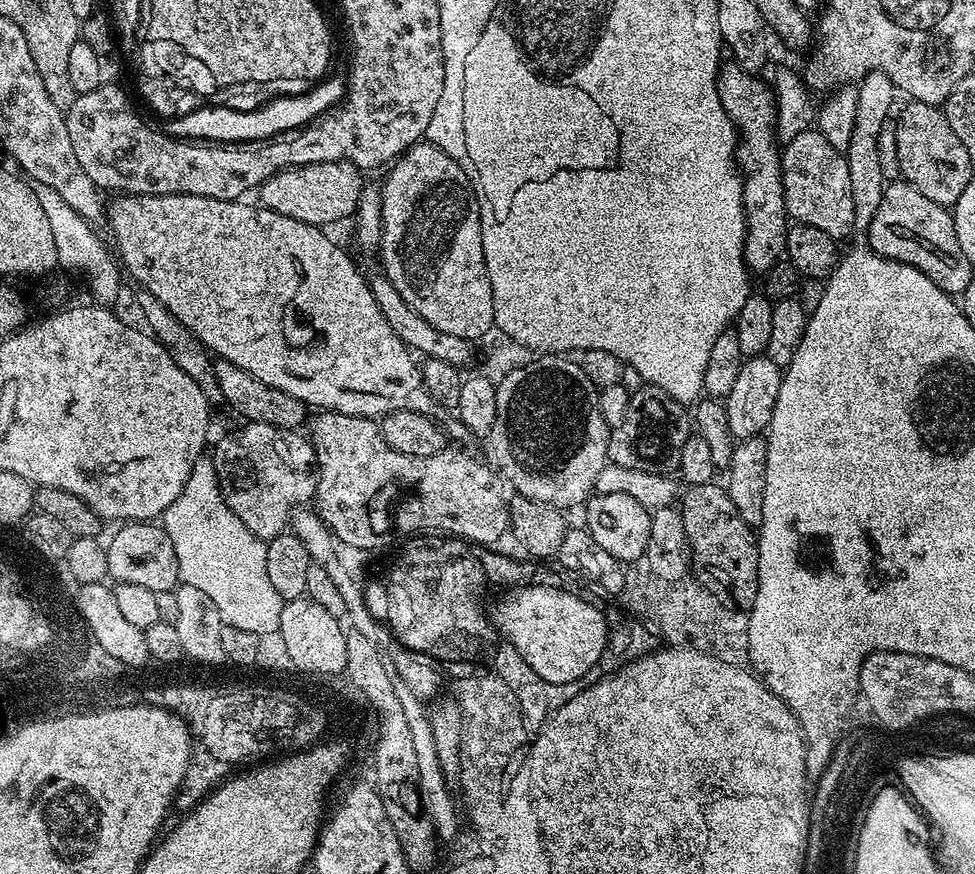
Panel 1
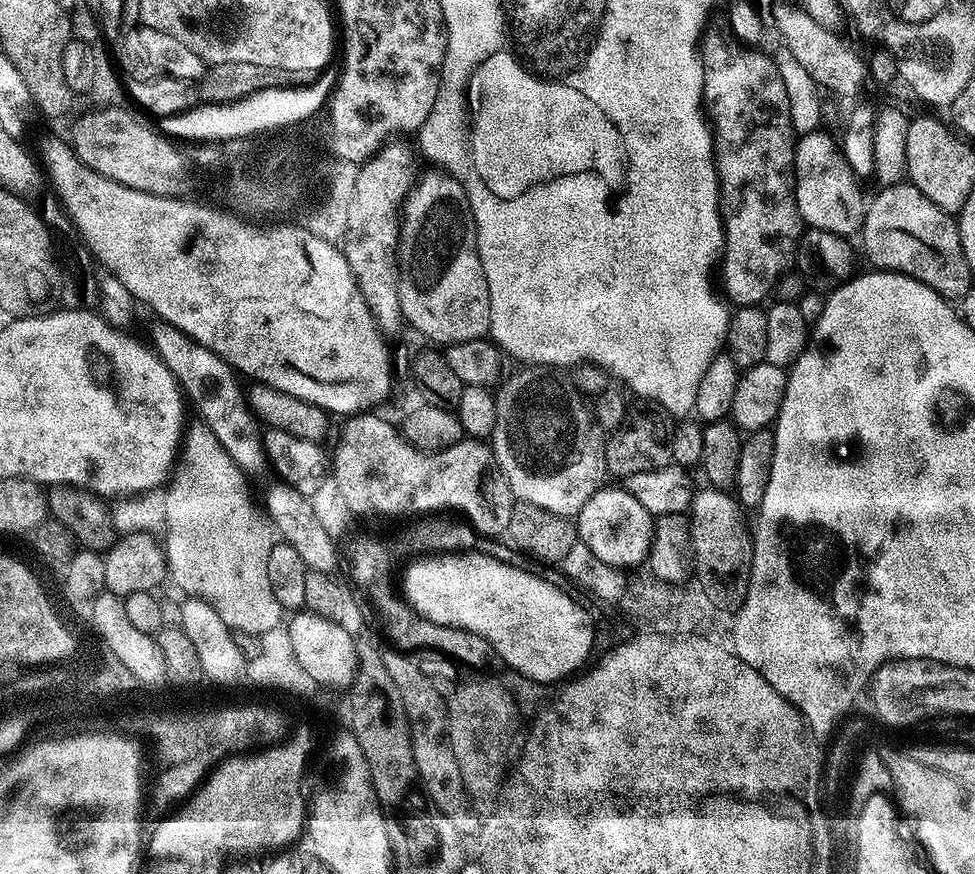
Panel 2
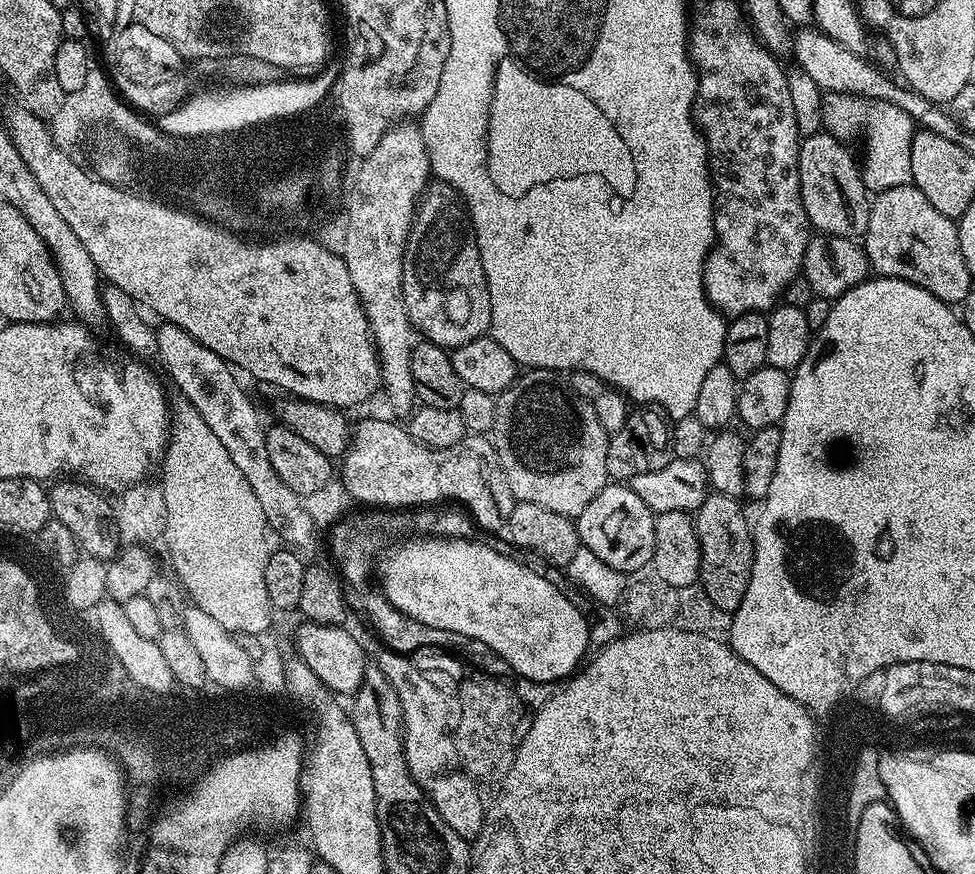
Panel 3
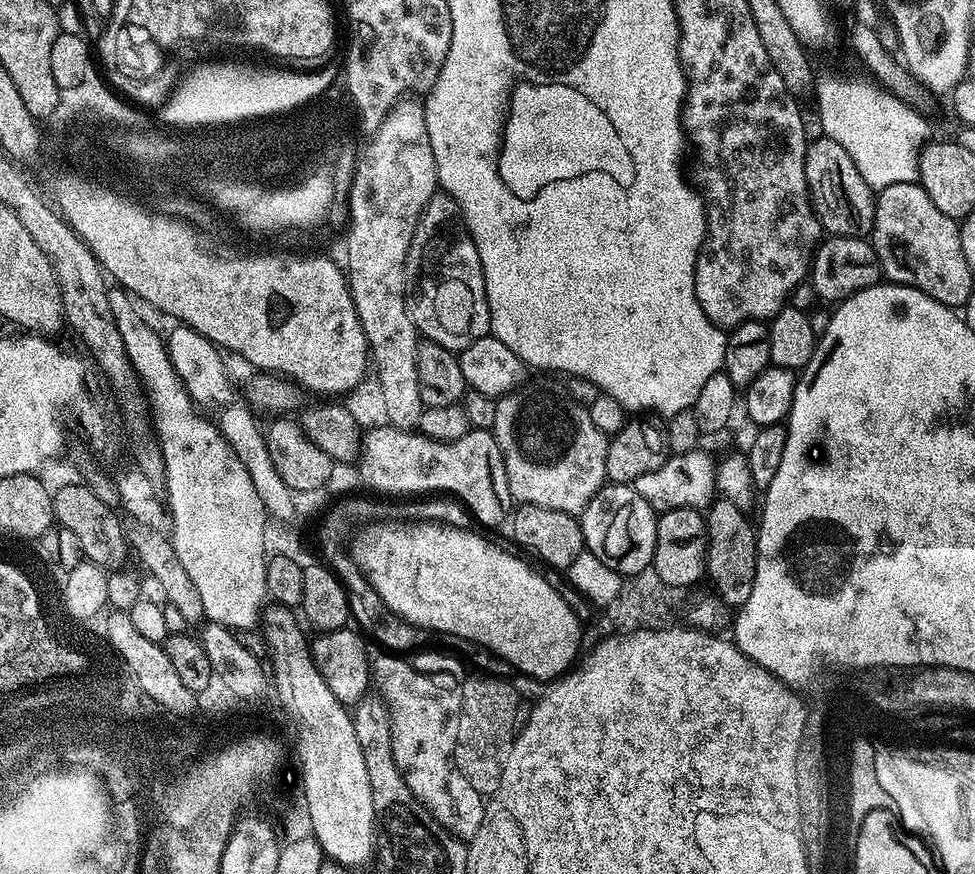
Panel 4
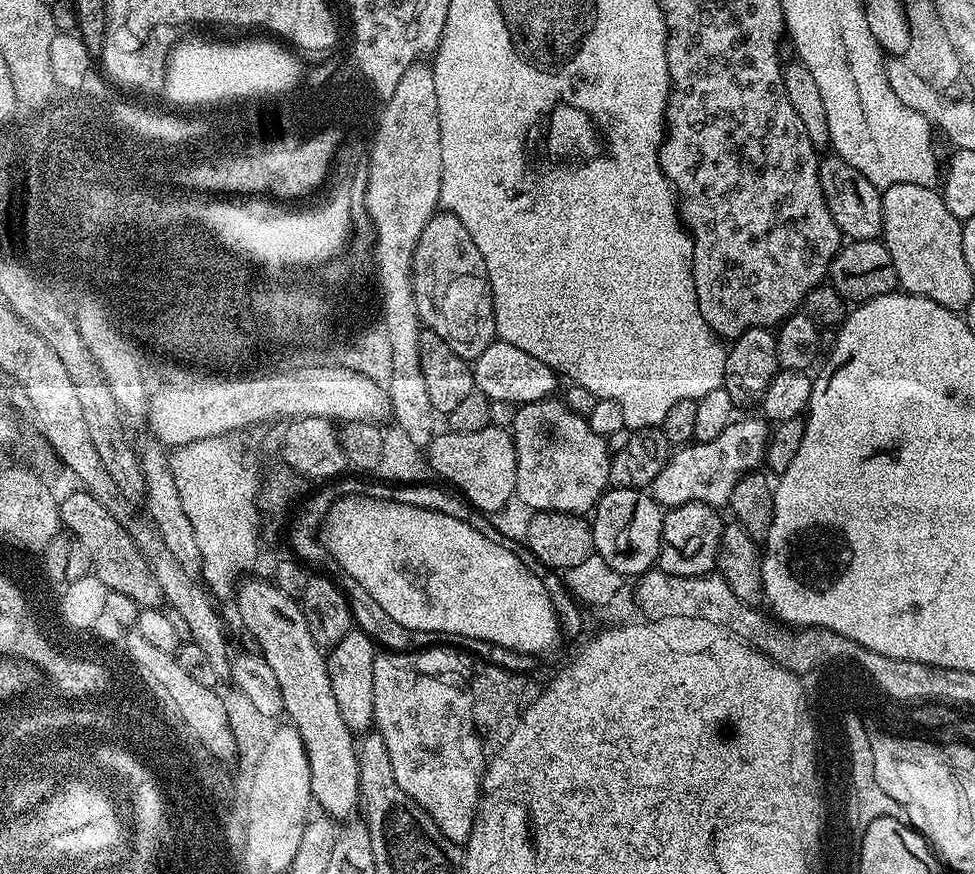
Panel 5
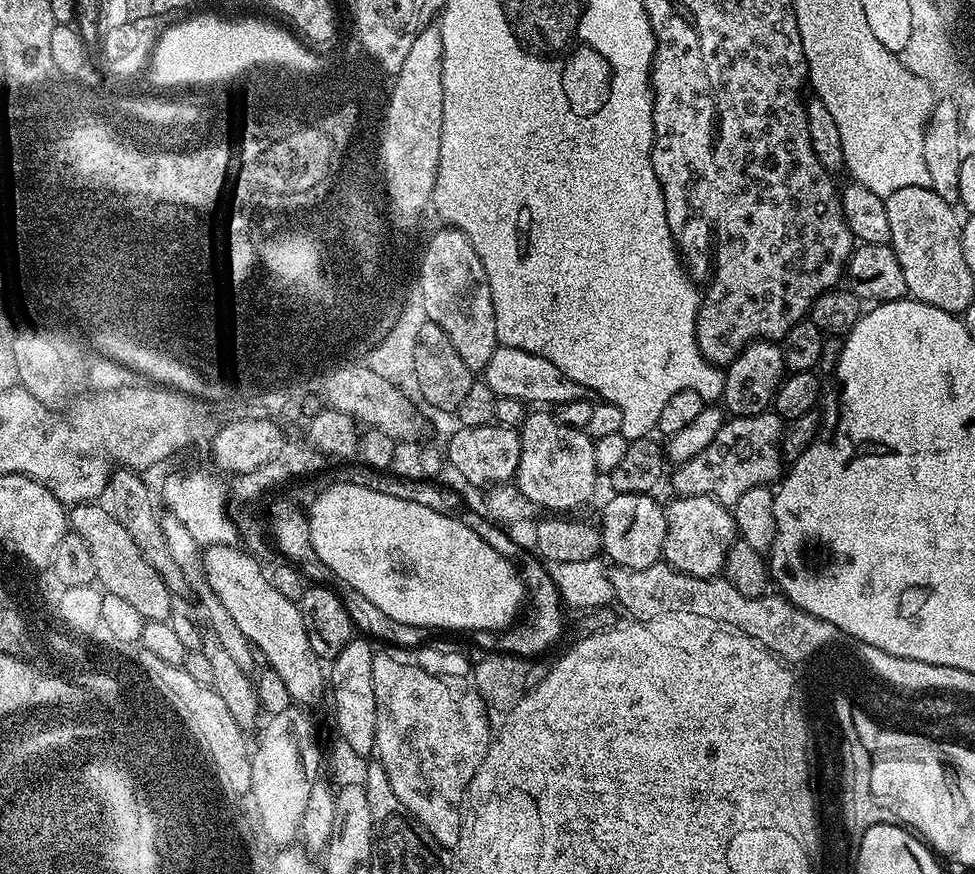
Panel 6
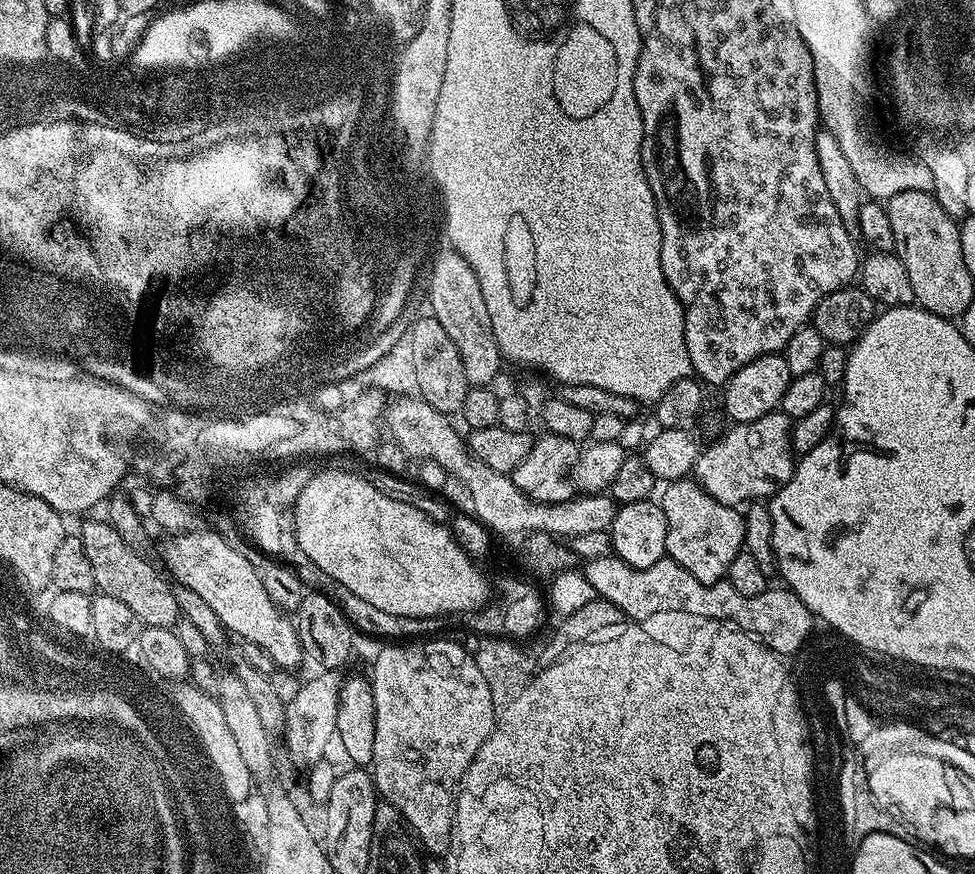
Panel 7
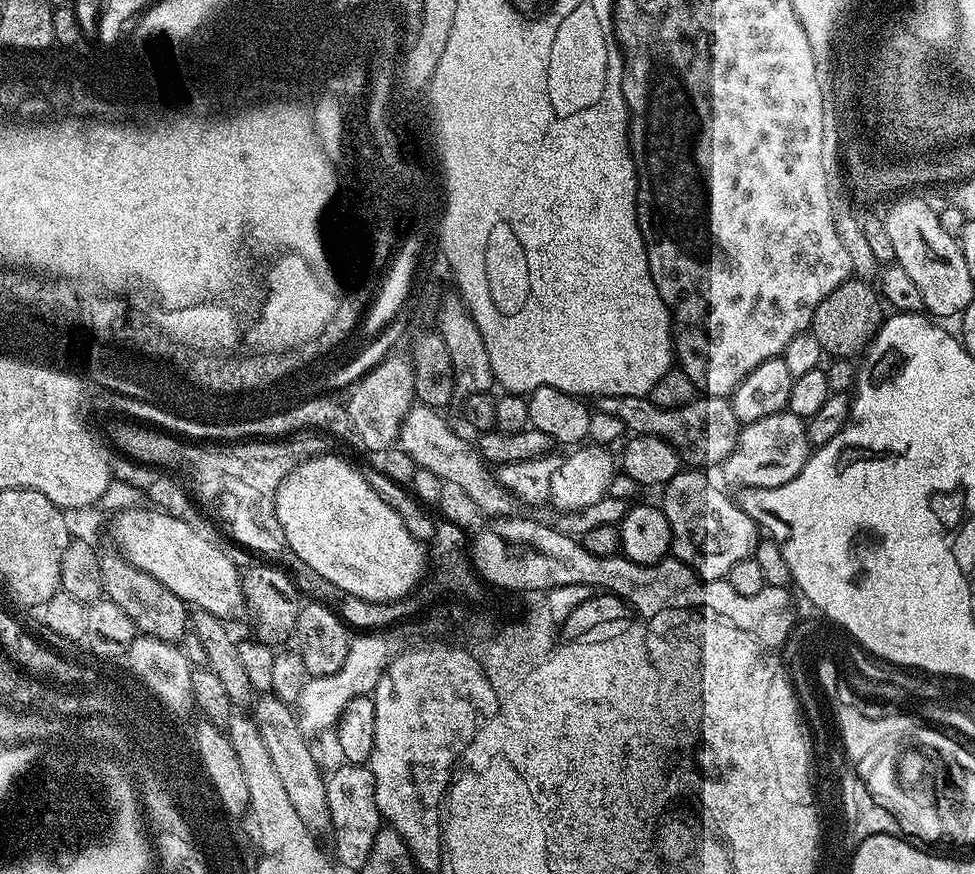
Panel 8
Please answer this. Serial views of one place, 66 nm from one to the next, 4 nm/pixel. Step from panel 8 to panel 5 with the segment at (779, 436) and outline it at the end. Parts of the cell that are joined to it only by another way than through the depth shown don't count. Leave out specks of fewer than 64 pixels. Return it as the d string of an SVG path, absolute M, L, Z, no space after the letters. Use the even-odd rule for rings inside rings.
M736 418L710 442L689 442L677 447L650 486L652 499L664 510L683 504L708 504L711 508L723 509L741 478L764 464L769 435L769 421Z

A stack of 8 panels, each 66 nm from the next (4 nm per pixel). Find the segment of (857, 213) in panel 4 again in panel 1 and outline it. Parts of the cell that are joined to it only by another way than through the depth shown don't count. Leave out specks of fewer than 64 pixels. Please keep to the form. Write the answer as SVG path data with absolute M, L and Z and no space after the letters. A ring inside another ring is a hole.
M809 130L783 145L780 169L786 210L795 223L818 226L818 230L837 238L853 235L854 199L845 153L834 150L819 130Z

